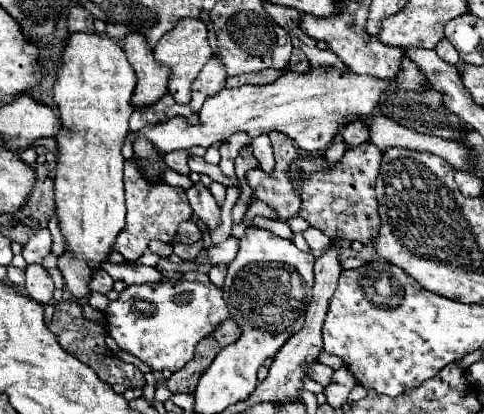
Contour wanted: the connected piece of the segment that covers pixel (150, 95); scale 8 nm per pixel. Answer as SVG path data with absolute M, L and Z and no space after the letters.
M137 33L127 35L123 41L123 49L137 73L137 87L131 99L133 105L135 107L153 105L155 101L159 101L159 95L167 93L167 75L169 75L167 67L155 61L153 51L145 43L143 35Z

